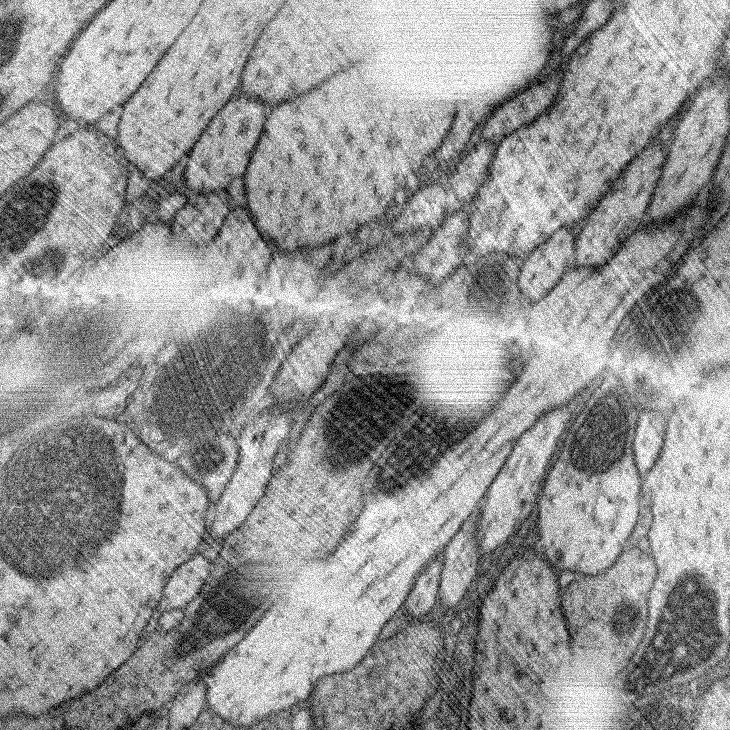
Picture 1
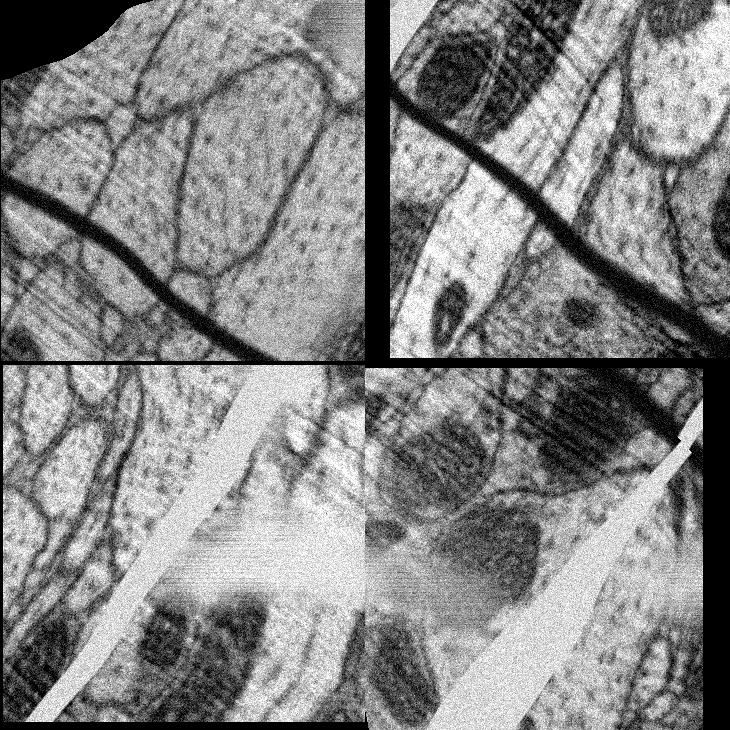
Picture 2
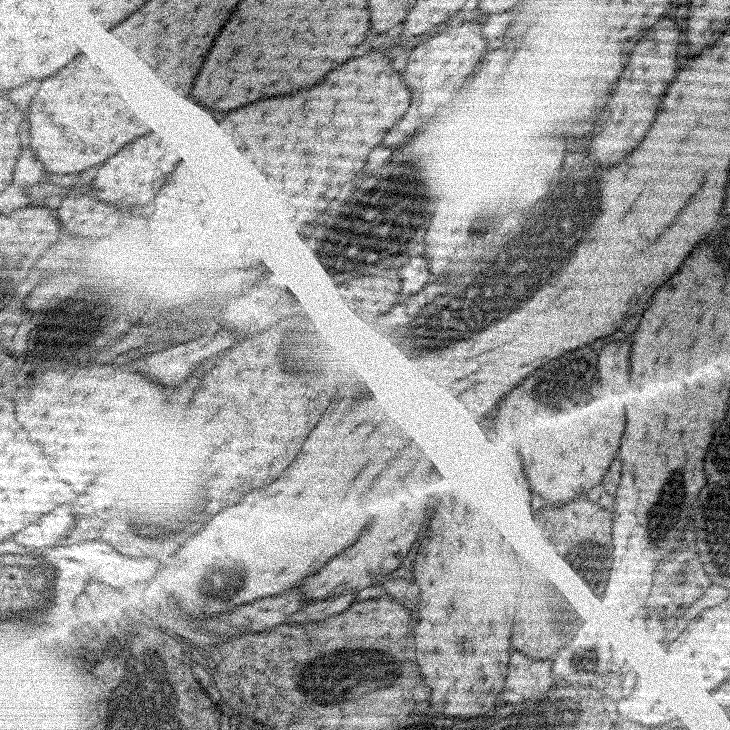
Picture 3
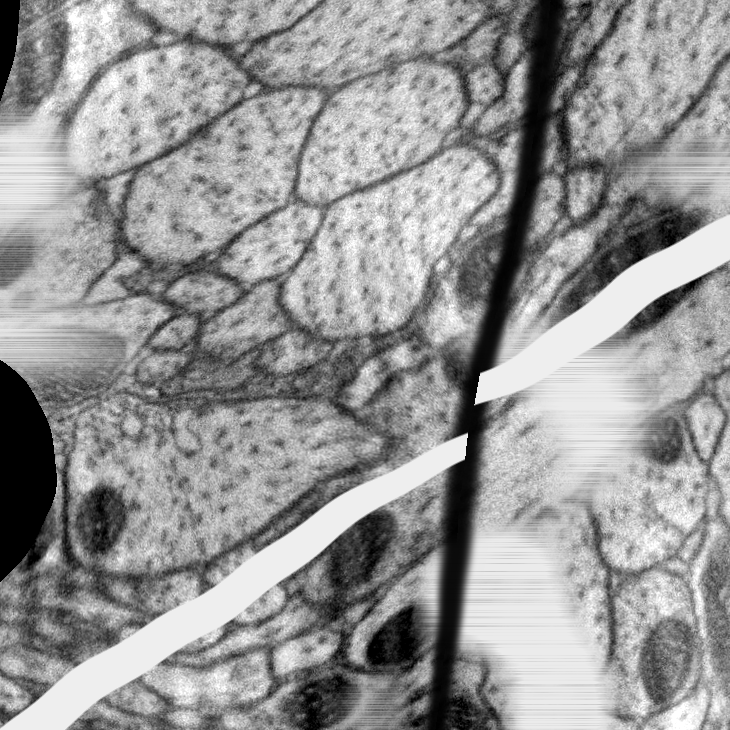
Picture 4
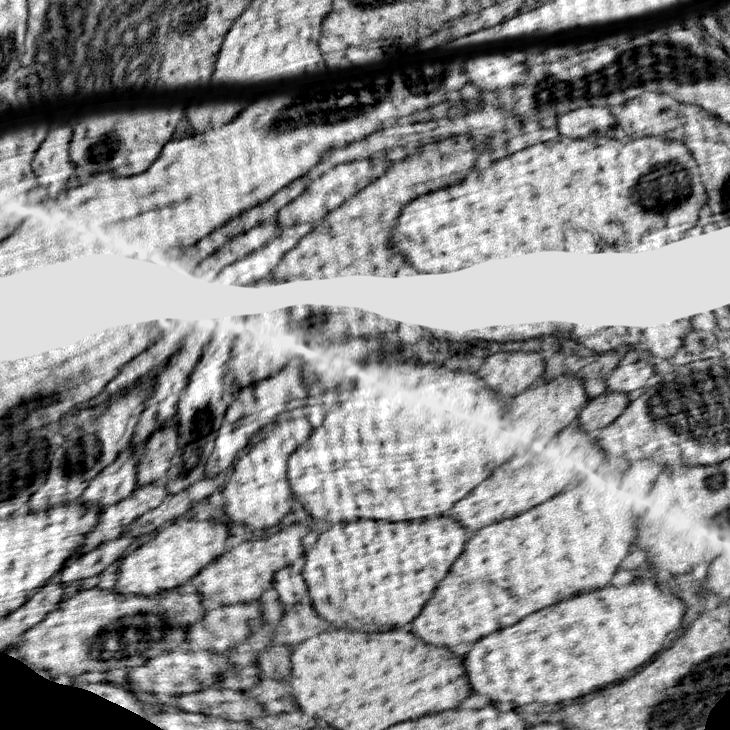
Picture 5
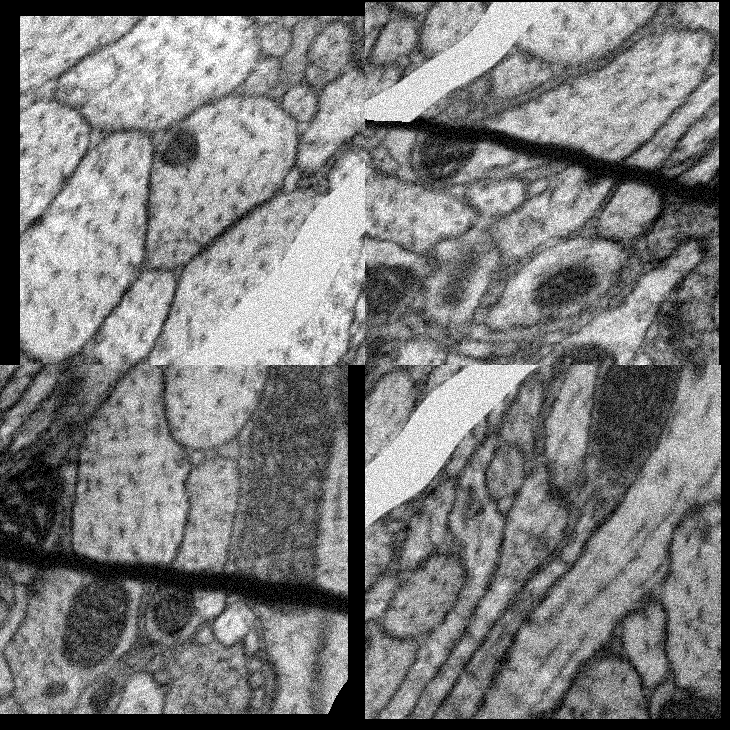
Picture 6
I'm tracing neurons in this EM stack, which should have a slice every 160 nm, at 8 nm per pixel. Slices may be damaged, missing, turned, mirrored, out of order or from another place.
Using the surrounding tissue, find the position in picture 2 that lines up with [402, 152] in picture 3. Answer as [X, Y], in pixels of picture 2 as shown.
[40, 591]

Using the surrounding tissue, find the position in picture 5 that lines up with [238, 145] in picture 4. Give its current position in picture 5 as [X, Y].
[467, 614]

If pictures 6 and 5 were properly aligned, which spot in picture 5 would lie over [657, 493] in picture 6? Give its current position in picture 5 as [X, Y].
[11, 402]

